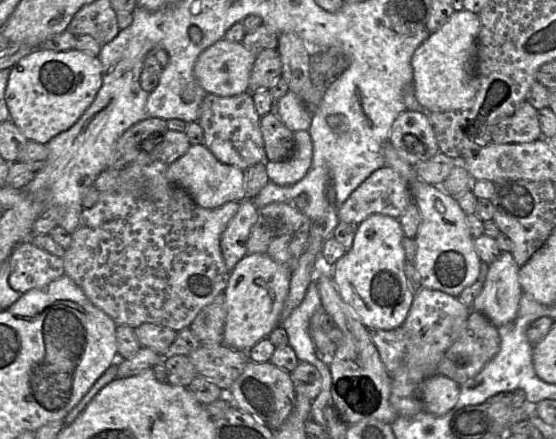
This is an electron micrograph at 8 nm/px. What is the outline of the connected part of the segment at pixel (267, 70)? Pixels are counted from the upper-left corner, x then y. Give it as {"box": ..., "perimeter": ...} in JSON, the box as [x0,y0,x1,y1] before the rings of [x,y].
{"box":[250,49,282,91],"perimeter":[[[267,49],[257,54],[250,79],[250,91],[253,88],[268,88],[282,76],[282,62],[277,49]]]}

